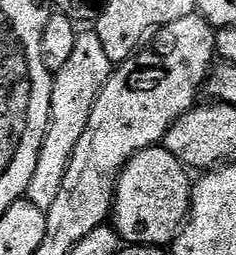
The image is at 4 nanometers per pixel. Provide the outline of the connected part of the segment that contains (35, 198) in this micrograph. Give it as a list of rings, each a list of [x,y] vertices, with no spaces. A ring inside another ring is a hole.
[[[94,31],[80,32],[76,45],[61,71],[53,74],[51,83],[51,114],[45,131],[45,139],[41,143],[41,151],[37,159],[37,171],[33,171],[33,179],[29,183],[25,197],[37,207],[48,209],[53,207],[57,195],[61,191],[61,182],[65,179],[65,171],[69,171],[69,159],[73,159],[73,151],[77,142],[85,132],[89,123],[89,115],[93,115],[93,107],[99,98],[99,92],[111,78],[113,62],[105,55],[105,46]]]

